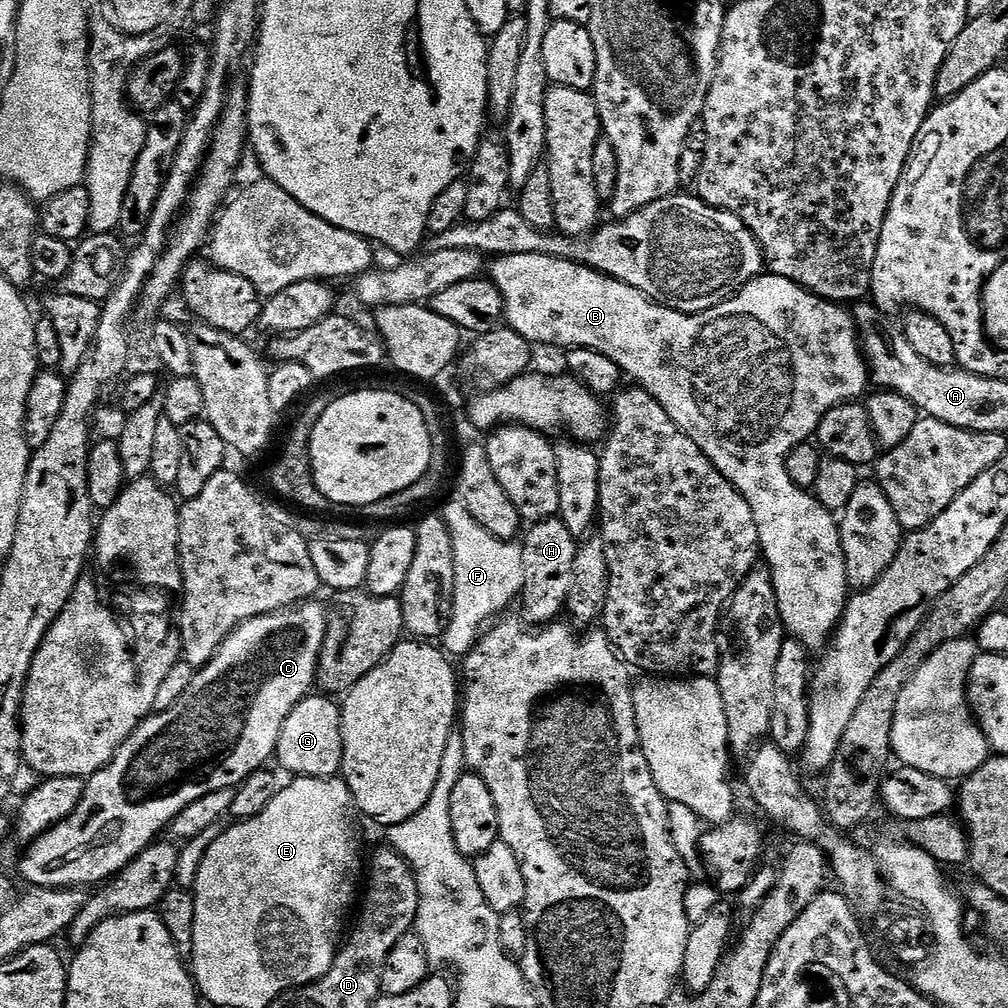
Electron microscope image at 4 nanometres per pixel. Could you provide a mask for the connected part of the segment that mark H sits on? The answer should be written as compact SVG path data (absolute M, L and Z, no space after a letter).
M559 518L537 520L531 525L532 528L523 533L522 536L522 566L524 567L524 591L520 603L524 608L523 617L534 626L543 626L553 623L563 610L567 607L568 595L570 594L570 581L574 571L574 554L578 537L570 534L563 521Z

